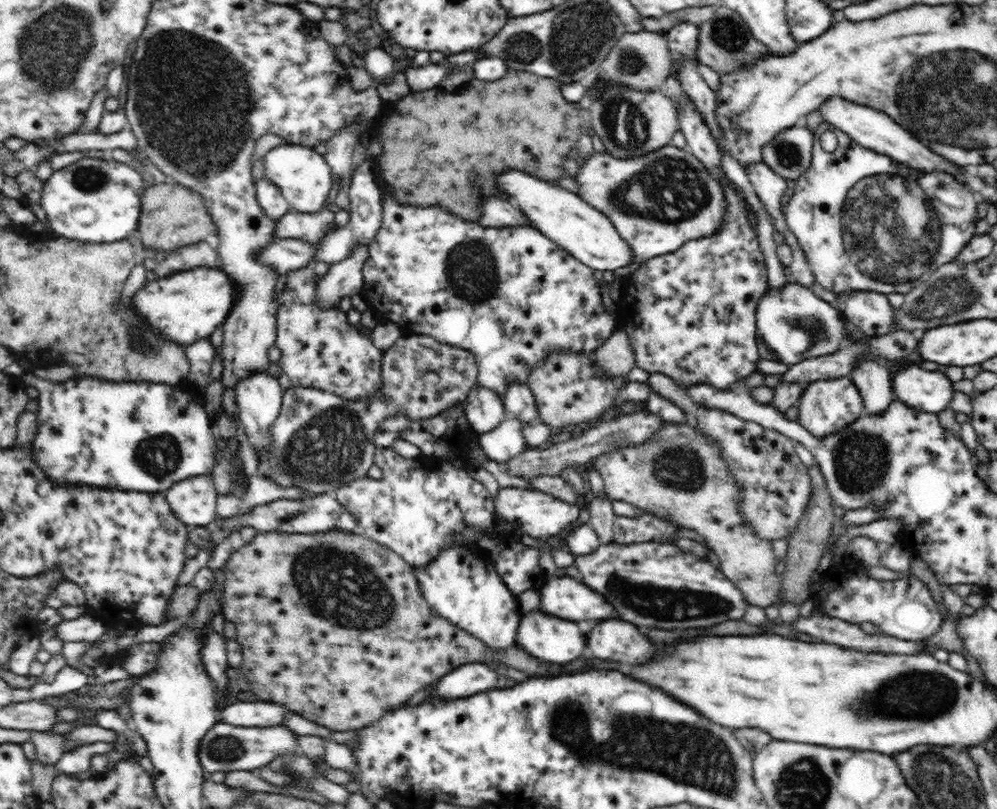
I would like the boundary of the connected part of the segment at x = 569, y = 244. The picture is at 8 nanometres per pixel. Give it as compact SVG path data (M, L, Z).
M506 170L506 174L498 174L496 187L520 208L532 226L582 264L600 272L610 270L614 273L614 270L624 268L632 262L632 249L622 239L612 221L602 211L590 206L580 194L519 170Z

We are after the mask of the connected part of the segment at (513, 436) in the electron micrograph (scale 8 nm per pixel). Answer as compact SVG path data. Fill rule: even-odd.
M515 416L500 422L490 432L480 433L479 447L484 455L499 464L514 458L530 448L523 437L521 428L524 426Z

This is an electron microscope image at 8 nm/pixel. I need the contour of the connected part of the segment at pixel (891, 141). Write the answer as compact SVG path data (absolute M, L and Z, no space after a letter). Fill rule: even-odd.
M837 96L826 100L826 102L822 102L822 106L819 109L826 123L844 131L860 146L873 150L878 154L886 155L896 162L901 162L901 164L906 164L911 170L919 170L920 172L945 172L962 181L962 172L958 165L950 162L950 160L942 157L942 155L935 153L930 147L924 146L922 142L918 142L917 138L910 136L902 128L902 125L898 125L887 114L868 106L854 104L849 100L844 100Z

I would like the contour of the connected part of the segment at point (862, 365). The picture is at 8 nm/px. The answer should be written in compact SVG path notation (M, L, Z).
M861 357L855 370L850 372L850 379L862 396L864 414L878 416L897 398L887 362L884 359Z

